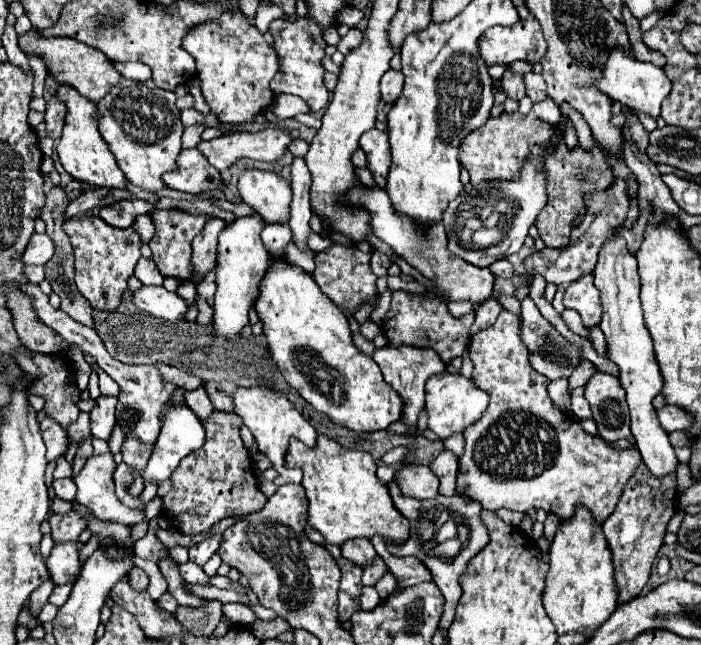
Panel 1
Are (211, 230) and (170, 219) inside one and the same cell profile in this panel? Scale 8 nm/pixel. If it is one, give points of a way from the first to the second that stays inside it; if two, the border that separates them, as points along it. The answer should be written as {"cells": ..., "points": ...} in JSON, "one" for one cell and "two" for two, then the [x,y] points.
{"cells":"two","points":[[204,277],[197,274],[194,269],[192,263],[192,243],[197,234],[201,233],[208,219]]}

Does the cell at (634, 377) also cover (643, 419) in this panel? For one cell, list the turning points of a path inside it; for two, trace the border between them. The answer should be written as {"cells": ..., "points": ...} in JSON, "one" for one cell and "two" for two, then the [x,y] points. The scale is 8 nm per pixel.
{"cells":"one","points":[[644,397]]}

